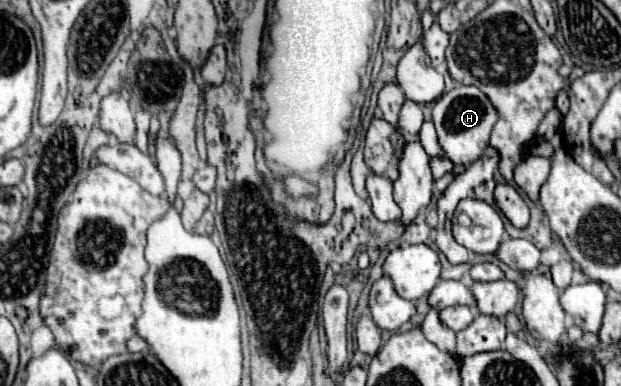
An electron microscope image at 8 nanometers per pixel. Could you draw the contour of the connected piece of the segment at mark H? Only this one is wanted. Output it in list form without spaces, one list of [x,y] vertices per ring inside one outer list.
[[[457,85],[445,95],[441,95],[433,105],[433,123],[439,135],[439,145],[445,151],[445,157],[457,165],[471,165],[477,161],[483,151],[489,147],[489,135],[499,119],[489,97],[475,85]]]

